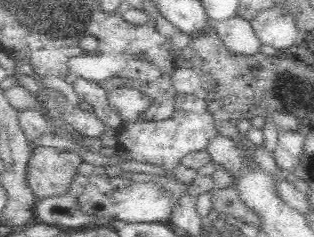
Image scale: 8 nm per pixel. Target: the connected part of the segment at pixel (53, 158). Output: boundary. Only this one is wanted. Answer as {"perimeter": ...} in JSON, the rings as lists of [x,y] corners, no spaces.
{"perimeter":[[[34,146],[26,164],[26,187],[37,199],[64,194],[82,162],[74,152]]]}

